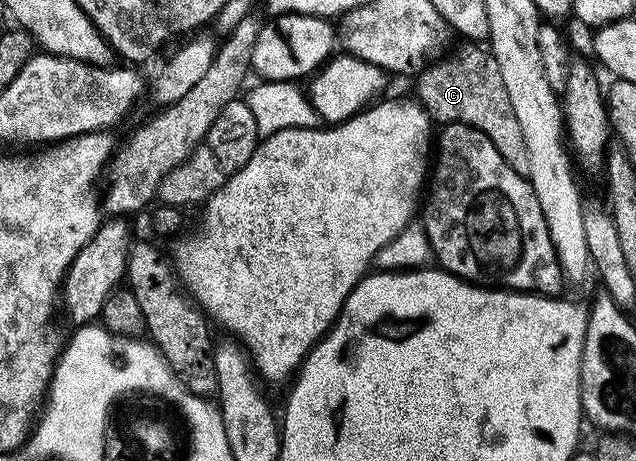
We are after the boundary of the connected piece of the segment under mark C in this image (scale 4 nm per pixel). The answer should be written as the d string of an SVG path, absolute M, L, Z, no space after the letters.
M464 45L457 55L452 55L449 59L444 59L441 63L433 62L420 71L415 80L415 98L421 107L428 112L429 120L437 124L445 123L465 123L490 137L494 141L494 149L506 157L506 161L514 170L523 176L527 176L530 169L530 153L526 150L526 137L522 137L522 125L518 125L518 117L514 117L514 105L510 105L510 93L506 93L506 85L502 81L502 74L498 69L498 62L487 50L484 51L480 45Z

